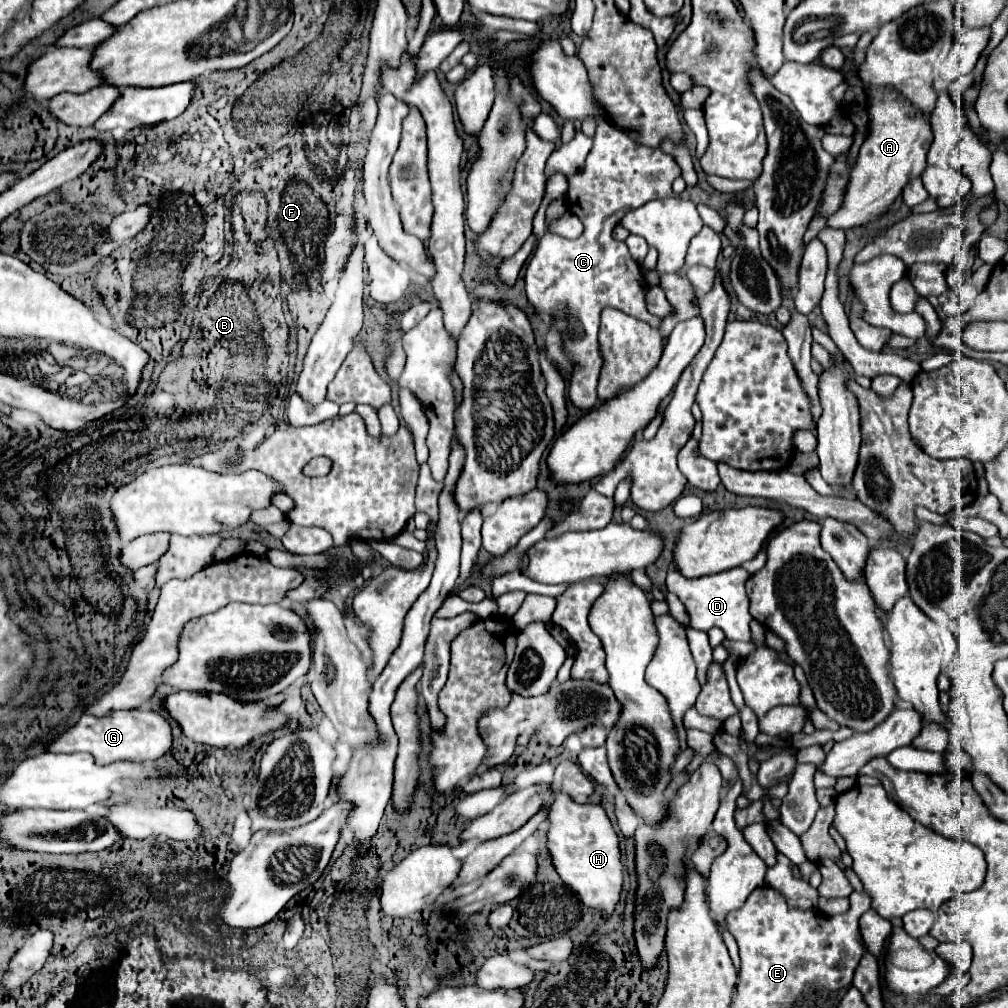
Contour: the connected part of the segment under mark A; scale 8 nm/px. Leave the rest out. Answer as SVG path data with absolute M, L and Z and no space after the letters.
M876 85L866 87L872 93L870 101L870 135L860 147L858 161L850 173L850 181L844 191L840 211L828 217L828 227L832 229L852 229L864 227L880 219L888 207L902 193L906 183L920 177L926 169L926 153L932 145L932 129L928 119L910 119L914 105L906 101L894 89L882 89Z

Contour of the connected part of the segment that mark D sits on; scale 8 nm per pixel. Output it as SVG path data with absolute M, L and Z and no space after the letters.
M736 567L736 571L724 571L720 575L704 575L700 579L684 579L680 571L672 569L668 571L666 587L684 603L690 615L690 625L694 629L708 631L710 627L720 627L726 637L750 643L752 616L749 613L750 600L745 588L746 579L748 573L742 567Z

